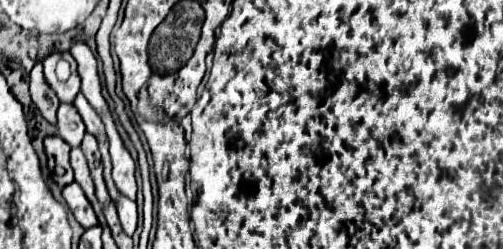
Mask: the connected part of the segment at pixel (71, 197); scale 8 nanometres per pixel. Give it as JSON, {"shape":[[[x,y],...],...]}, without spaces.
{"shape":[[[77,182],[69,184],[63,188],[63,198],[71,210],[71,214],[75,216],[75,220],[83,226],[83,228],[91,228],[91,226],[97,226],[97,216],[93,212],[93,206],[91,202],[87,200],[85,192],[81,190],[81,186]]]}

